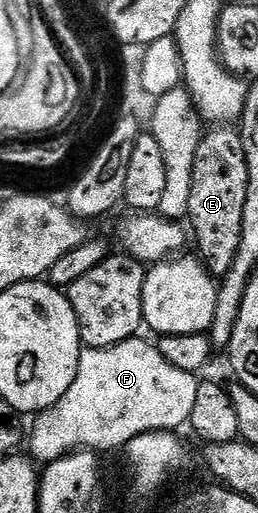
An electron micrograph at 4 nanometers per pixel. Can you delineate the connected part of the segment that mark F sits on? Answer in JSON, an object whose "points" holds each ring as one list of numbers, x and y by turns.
{"points":[[136,336,125,340,121,344,116,346,110,346,109,348,97,348,92,350,90,348,80,349,79,352,79,367,74,374,75,379,73,384,67,386,65,396,61,396,61,400,55,406,49,407,48,410,43,411,41,414,34,415,32,424,29,426,29,446,31,442,31,451,29,451,30,457,34,459,36,463,46,464,48,462,56,462,61,460,67,454,74,454,76,452,104,452,103,450,119,450,122,451,130,442,137,436,142,434,148,434,154,430,159,430,159,418,167,418,167,431,171,432,171,414,175,414,175,374,179,374,181,368,177,368,170,360,167,359,167,355,163,353,162,349,158,345,150,346,149,343,143,339,143,336]]}

